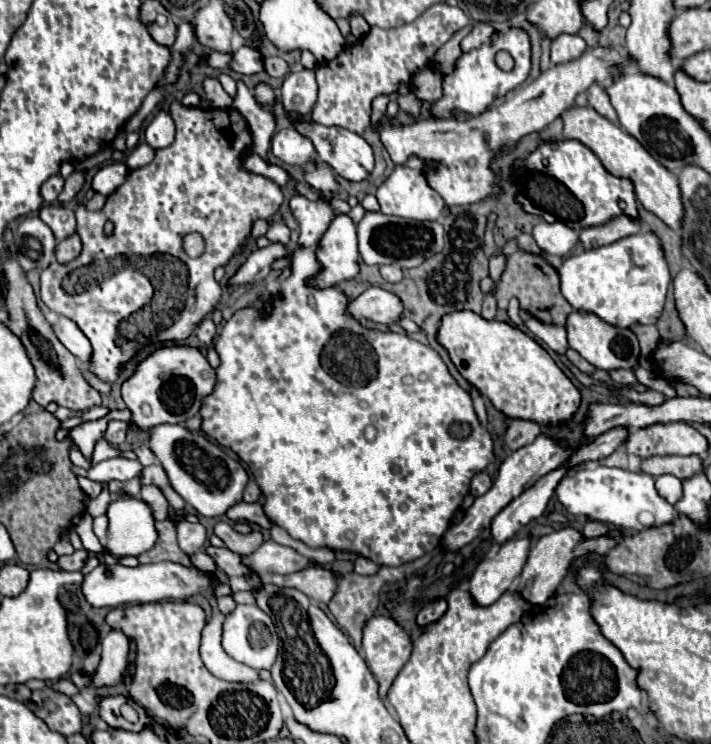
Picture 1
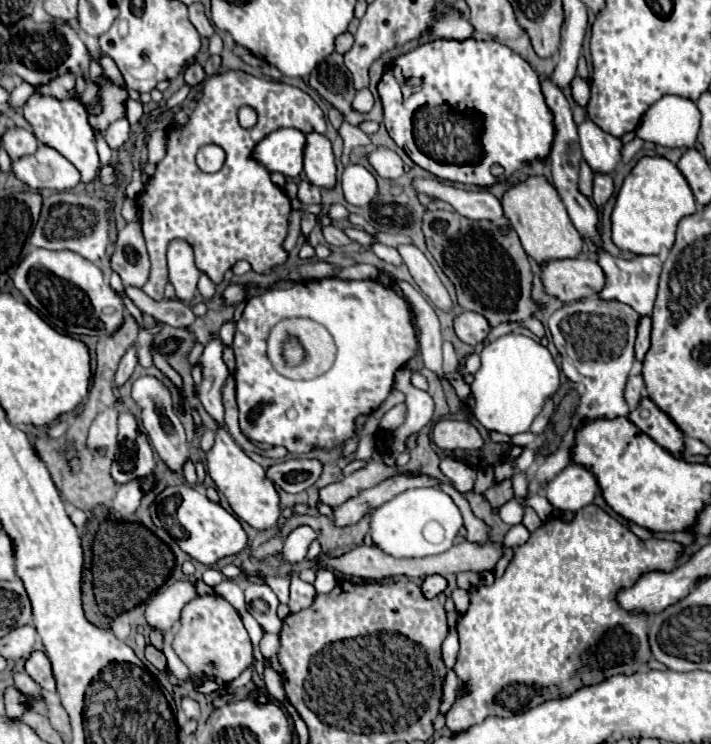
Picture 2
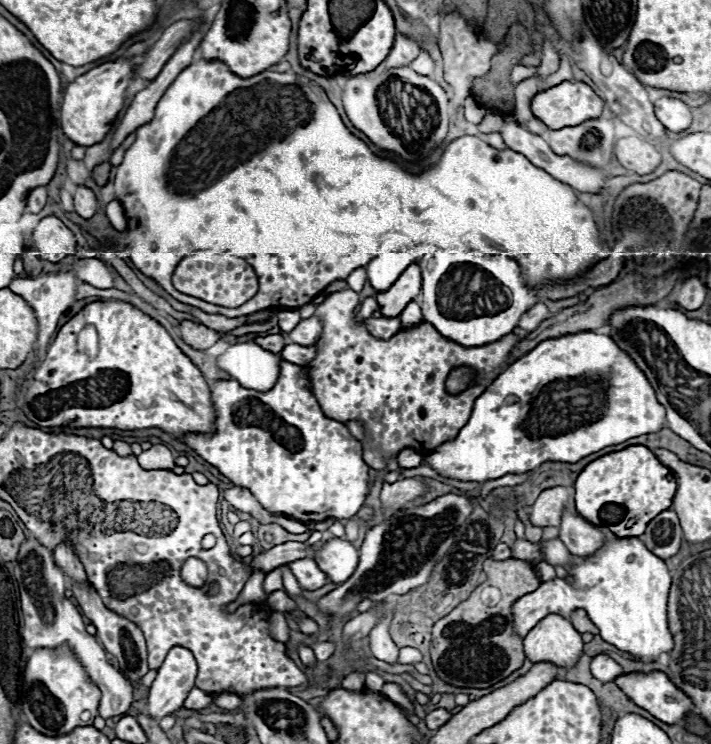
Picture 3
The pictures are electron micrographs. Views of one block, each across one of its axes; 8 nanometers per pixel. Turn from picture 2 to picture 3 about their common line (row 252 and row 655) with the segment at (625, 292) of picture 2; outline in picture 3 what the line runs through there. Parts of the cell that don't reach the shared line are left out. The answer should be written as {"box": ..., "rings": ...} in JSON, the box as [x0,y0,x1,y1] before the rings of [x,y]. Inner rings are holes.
{"box":[590,654,622,684],"rings":[[[606,654],[594,656],[592,664],[590,664],[590,670],[592,670],[592,676],[598,678],[600,682],[604,682],[604,684],[614,682],[618,676],[622,676],[622,666]]]}

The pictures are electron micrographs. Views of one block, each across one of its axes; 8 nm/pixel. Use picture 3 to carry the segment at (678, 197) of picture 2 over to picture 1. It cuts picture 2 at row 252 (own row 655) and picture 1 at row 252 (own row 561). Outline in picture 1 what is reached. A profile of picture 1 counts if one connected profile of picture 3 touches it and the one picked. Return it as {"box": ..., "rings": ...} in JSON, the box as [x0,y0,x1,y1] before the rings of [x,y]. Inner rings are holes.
{"box":[558,234,670,328],"rings":[[[634,234],[616,244],[584,250],[578,256],[564,260],[558,270],[562,296],[576,312],[596,314],[600,320],[616,328],[632,328],[636,324],[656,324],[664,308],[666,290],[670,284],[668,264],[660,240],[648,234]]]}

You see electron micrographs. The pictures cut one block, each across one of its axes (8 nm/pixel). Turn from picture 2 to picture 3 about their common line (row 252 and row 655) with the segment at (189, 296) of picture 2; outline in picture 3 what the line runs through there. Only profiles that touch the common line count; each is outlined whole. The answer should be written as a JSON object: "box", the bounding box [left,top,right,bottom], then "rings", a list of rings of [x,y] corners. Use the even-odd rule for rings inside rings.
{"box":[148,646,198,718],"rings":[[[174,646],[164,664],[158,668],[158,676],[150,686],[148,714],[152,718],[174,714],[194,688],[196,672],[198,668],[192,652],[182,646]]]}

